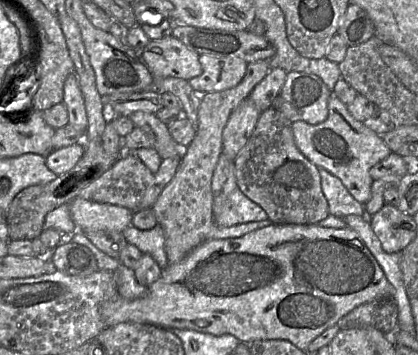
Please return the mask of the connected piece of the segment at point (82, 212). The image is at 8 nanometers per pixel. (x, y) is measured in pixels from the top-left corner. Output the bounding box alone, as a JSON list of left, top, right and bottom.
[69,197,133,232]

